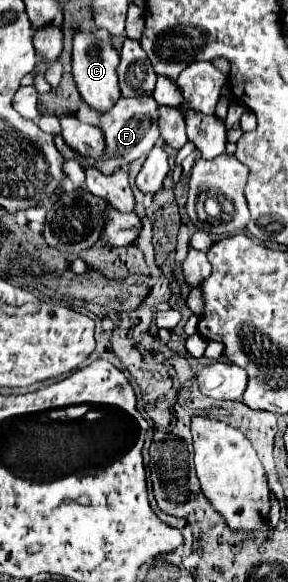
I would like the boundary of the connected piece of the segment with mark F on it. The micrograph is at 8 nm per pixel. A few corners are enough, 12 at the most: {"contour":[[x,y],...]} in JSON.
{"contour":[[153,93],[121,97],[101,115],[105,159],[53,141],[65,159],[113,173],[159,141]]}

